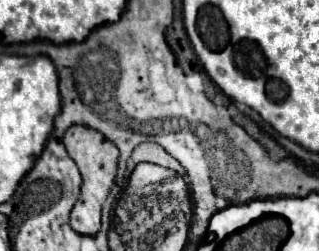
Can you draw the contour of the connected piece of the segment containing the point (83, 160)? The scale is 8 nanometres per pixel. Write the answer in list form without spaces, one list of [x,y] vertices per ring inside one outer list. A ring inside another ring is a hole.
[[[72,125],[66,131],[64,147],[66,147],[68,155],[74,159],[74,163],[78,165],[82,179],[84,179],[80,201],[74,205],[72,215],[70,215],[72,229],[80,235],[96,235],[100,231],[102,205],[114,185],[114,177],[116,177],[116,169],[118,169],[118,149],[102,133],[98,133],[96,129],[84,127],[84,125]]]

